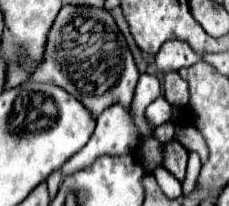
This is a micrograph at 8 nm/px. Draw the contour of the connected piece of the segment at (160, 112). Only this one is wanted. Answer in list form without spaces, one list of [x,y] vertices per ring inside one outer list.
[[[157,98],[147,106],[147,118],[153,126],[159,126],[171,118],[171,104],[163,98]]]

